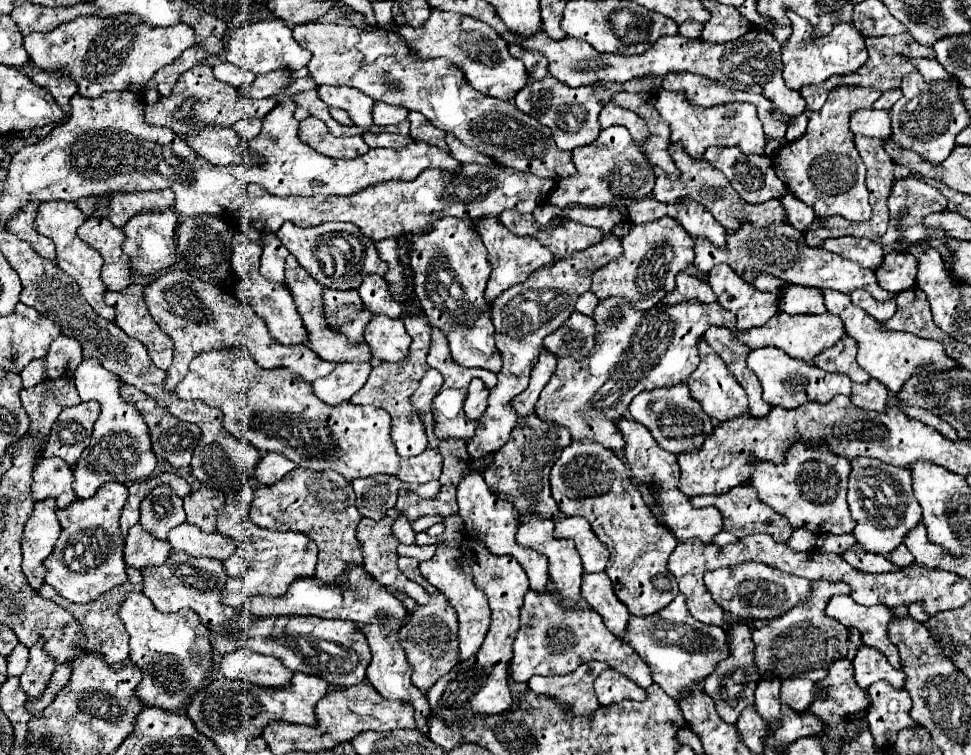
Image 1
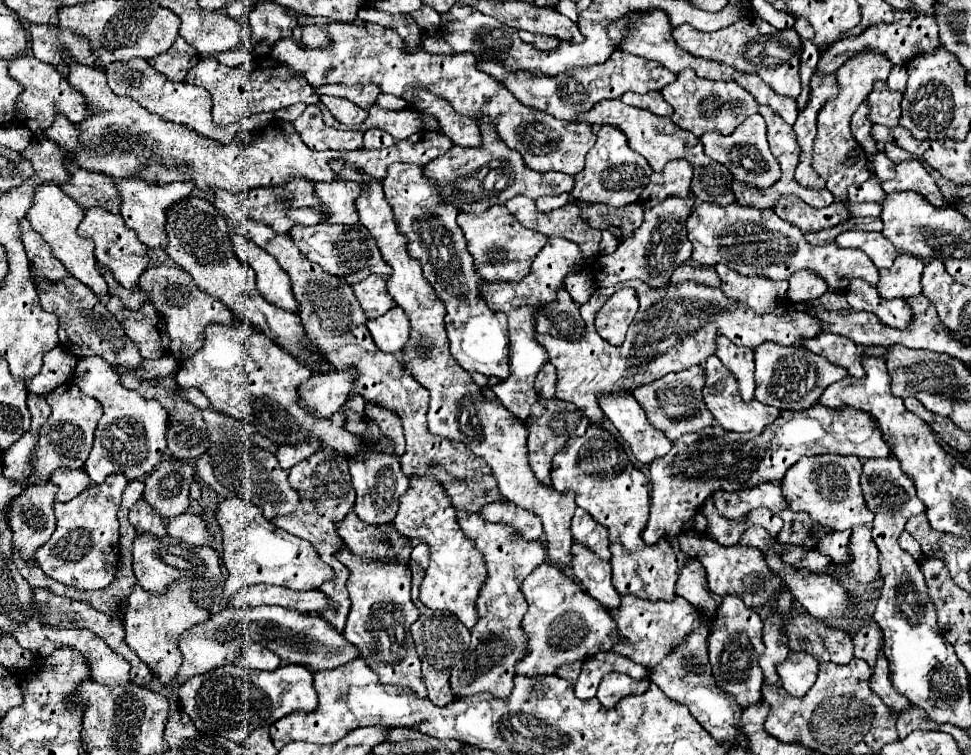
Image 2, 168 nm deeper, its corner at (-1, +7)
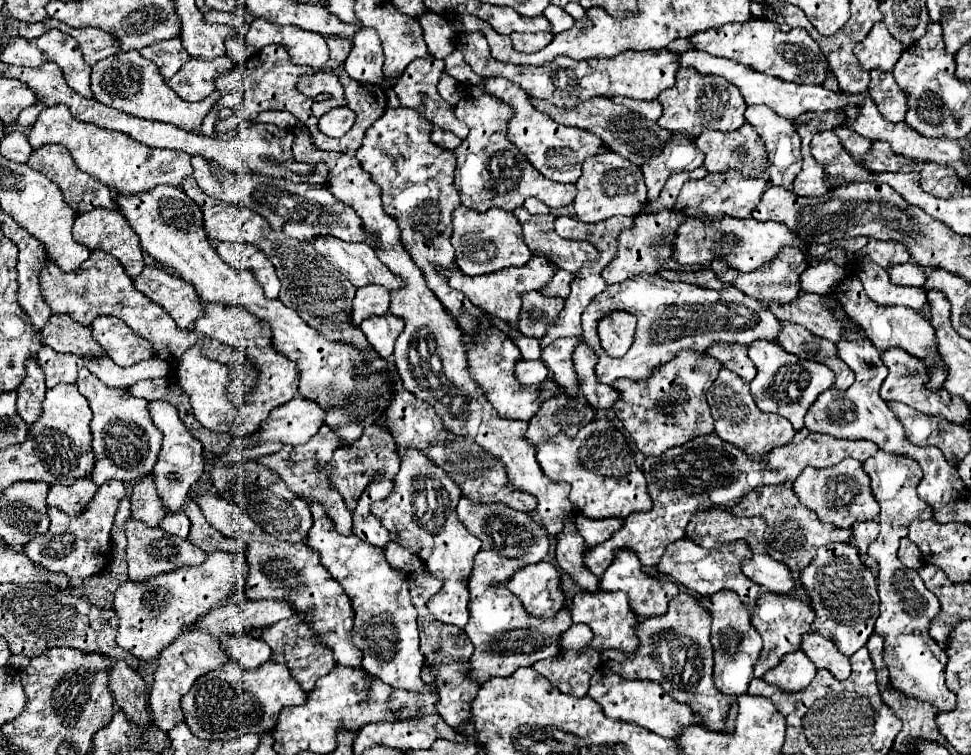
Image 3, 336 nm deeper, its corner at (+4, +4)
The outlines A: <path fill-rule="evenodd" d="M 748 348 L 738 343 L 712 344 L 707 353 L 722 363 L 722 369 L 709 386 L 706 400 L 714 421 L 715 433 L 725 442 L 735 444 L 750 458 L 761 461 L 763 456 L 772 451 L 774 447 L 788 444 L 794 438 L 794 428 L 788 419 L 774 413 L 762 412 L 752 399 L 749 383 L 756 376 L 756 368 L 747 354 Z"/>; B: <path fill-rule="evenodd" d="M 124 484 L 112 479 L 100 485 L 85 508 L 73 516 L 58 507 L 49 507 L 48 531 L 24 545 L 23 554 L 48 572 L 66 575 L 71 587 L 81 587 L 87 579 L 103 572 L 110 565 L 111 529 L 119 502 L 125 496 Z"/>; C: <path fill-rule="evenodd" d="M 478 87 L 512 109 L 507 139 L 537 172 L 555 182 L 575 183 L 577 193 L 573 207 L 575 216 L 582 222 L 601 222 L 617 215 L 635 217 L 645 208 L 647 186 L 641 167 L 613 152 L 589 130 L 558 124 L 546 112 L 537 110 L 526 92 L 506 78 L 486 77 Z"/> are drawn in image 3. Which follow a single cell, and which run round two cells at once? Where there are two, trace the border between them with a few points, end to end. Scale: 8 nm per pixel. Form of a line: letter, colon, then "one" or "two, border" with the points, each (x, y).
A: two, border (723, 367), (739, 375), (748, 384)
B: one
C: two, border (605, 145), (602, 145), (581, 163), (580, 174), (575, 183)

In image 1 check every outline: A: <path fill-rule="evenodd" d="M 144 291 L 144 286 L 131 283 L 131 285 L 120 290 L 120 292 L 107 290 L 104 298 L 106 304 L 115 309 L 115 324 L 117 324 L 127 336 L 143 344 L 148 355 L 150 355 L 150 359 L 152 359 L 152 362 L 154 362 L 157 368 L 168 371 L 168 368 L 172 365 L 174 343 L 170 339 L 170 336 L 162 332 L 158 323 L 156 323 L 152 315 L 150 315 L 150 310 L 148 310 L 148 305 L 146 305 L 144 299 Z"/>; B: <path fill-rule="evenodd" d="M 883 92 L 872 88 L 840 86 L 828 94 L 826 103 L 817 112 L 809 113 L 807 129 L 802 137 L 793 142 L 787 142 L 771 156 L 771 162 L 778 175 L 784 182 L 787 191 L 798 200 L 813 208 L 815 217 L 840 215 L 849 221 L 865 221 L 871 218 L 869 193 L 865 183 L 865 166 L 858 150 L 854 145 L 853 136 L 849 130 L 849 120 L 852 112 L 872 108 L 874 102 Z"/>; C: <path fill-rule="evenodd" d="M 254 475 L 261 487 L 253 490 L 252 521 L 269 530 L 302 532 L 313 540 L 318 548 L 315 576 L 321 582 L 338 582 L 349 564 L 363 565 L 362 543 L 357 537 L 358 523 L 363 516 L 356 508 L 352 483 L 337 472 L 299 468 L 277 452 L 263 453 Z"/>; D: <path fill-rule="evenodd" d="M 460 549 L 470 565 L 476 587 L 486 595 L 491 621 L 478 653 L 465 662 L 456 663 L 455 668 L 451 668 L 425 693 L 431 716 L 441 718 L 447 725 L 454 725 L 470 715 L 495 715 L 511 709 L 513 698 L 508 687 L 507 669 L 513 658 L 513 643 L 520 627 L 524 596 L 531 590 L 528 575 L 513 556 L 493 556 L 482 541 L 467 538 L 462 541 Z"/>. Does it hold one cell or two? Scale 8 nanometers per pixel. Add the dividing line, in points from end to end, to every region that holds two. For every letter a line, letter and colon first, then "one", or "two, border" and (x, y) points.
A: one
B: one
C: two, border (296, 467), (294, 466), (273, 483), (261, 485)
D: one

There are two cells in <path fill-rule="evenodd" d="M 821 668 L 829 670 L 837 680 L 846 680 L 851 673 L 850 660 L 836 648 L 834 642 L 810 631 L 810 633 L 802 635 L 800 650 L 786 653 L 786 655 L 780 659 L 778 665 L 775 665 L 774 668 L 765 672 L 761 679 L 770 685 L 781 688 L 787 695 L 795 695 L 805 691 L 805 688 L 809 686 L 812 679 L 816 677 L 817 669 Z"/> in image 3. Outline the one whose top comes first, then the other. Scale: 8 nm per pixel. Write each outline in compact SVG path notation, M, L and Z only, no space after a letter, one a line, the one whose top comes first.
M810 631L802 635L801 649L816 665L816 669L829 670L837 680L846 680L850 676L850 660L836 648L834 642L827 640L826 637L820 637Z
M800 649L786 653L778 665L765 672L761 679L781 688L787 695L795 695L805 691L812 679L816 677L816 671L816 665Z

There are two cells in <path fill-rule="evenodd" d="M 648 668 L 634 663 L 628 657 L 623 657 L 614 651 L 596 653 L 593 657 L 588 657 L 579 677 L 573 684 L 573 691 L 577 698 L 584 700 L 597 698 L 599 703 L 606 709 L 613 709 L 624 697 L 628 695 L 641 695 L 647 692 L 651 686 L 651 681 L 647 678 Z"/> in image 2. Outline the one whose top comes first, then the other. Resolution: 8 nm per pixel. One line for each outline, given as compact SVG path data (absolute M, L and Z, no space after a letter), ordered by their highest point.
M612 650L596 653L595 656L585 660L579 677L572 682L576 697L584 700L596 698L601 679L607 673L614 671L638 680L645 679L648 675L648 668L644 668L643 665L634 663L628 657L623 657Z
M619 671L607 673L601 679L596 698L606 709L613 709L624 697L628 695L641 695L651 686L649 678L633 679Z

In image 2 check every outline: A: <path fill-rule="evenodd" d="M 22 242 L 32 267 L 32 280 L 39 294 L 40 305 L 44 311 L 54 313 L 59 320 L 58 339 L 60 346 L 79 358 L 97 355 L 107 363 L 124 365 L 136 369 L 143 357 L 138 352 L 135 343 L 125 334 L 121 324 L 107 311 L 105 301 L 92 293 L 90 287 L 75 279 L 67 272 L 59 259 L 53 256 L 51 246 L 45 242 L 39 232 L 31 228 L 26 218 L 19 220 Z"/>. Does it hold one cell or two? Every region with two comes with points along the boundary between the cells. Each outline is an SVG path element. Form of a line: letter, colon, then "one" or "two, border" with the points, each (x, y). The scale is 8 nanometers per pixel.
A: two, border (69, 273), (67, 276), (50, 283), (33, 276)

